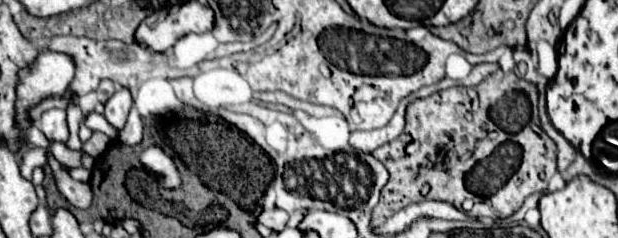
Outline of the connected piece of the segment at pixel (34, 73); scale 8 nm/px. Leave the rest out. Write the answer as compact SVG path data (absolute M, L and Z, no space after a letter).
M45 51L37 57L37 61L33 63L33 67L29 69L23 69L21 71L21 81L17 85L17 117L19 117L19 127L23 129L23 139L29 143L29 145L37 145L37 147L48 147L52 144L33 123L27 121L27 109L29 107L35 107L41 99L45 97L51 97L51 95L63 95L65 89L69 87L71 79L73 79L73 73L75 73L75 65L73 65L73 59L71 57L65 57L63 53L53 53L53 51Z

